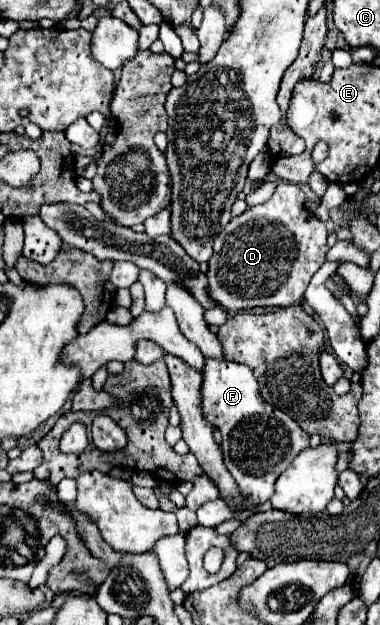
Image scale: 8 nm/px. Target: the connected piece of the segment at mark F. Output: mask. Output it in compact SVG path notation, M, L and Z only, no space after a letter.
M206 358L202 382L202 408L206 420L222 432L224 464L240 486L240 492L254 506L264 504L274 492L272 484L292 464L292 460L310 446L310 436L296 424L282 424L288 420L278 408L266 408L258 382L248 366L228 360Z

